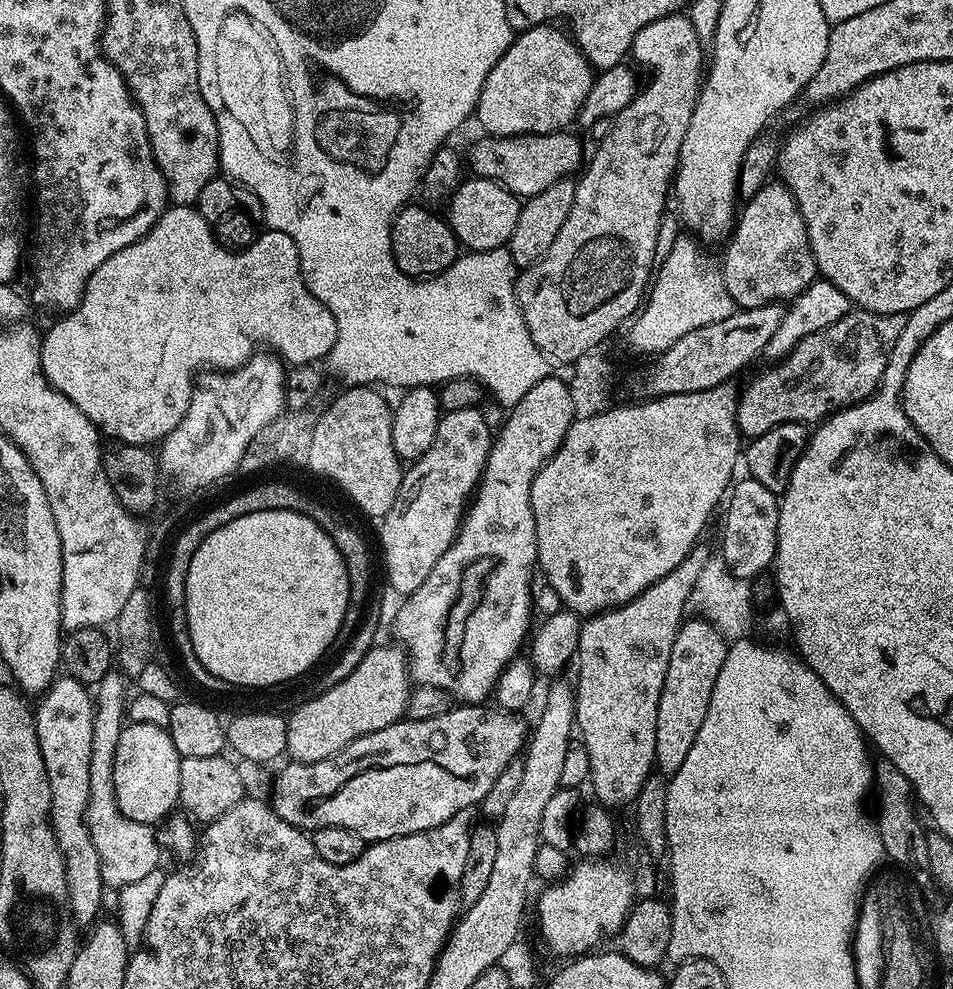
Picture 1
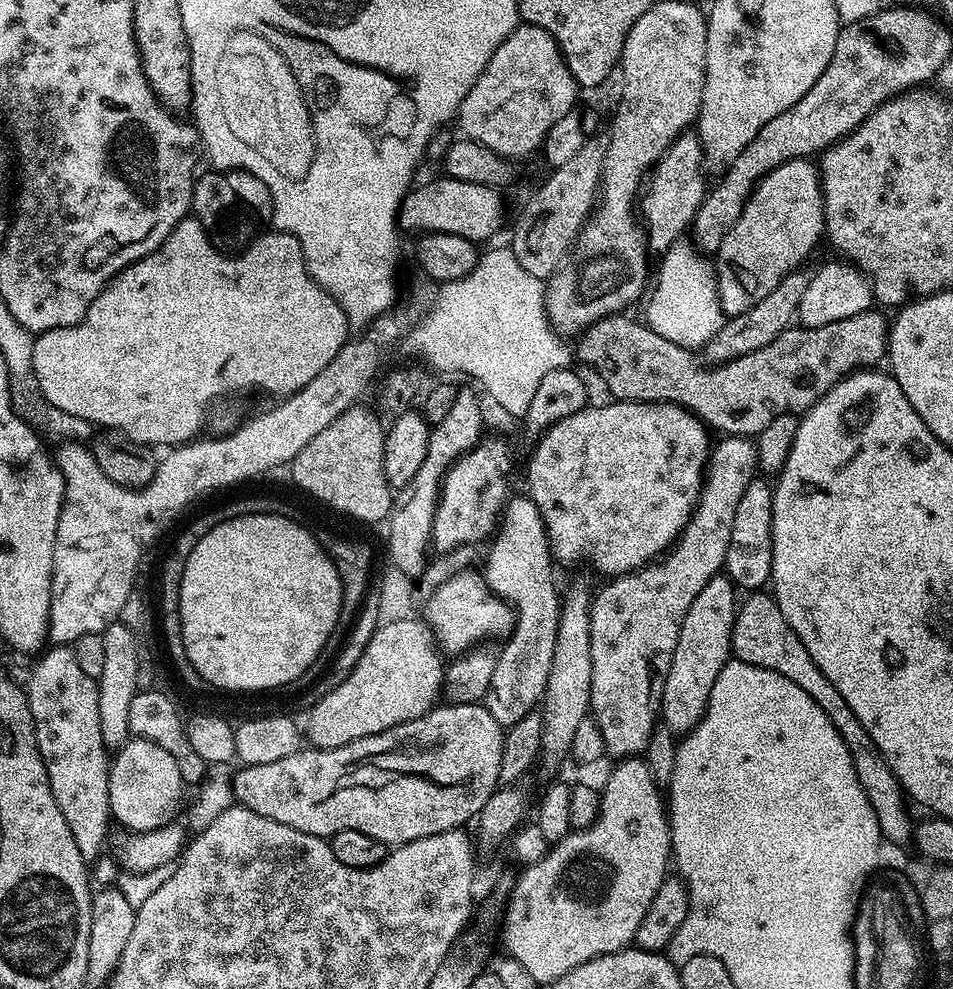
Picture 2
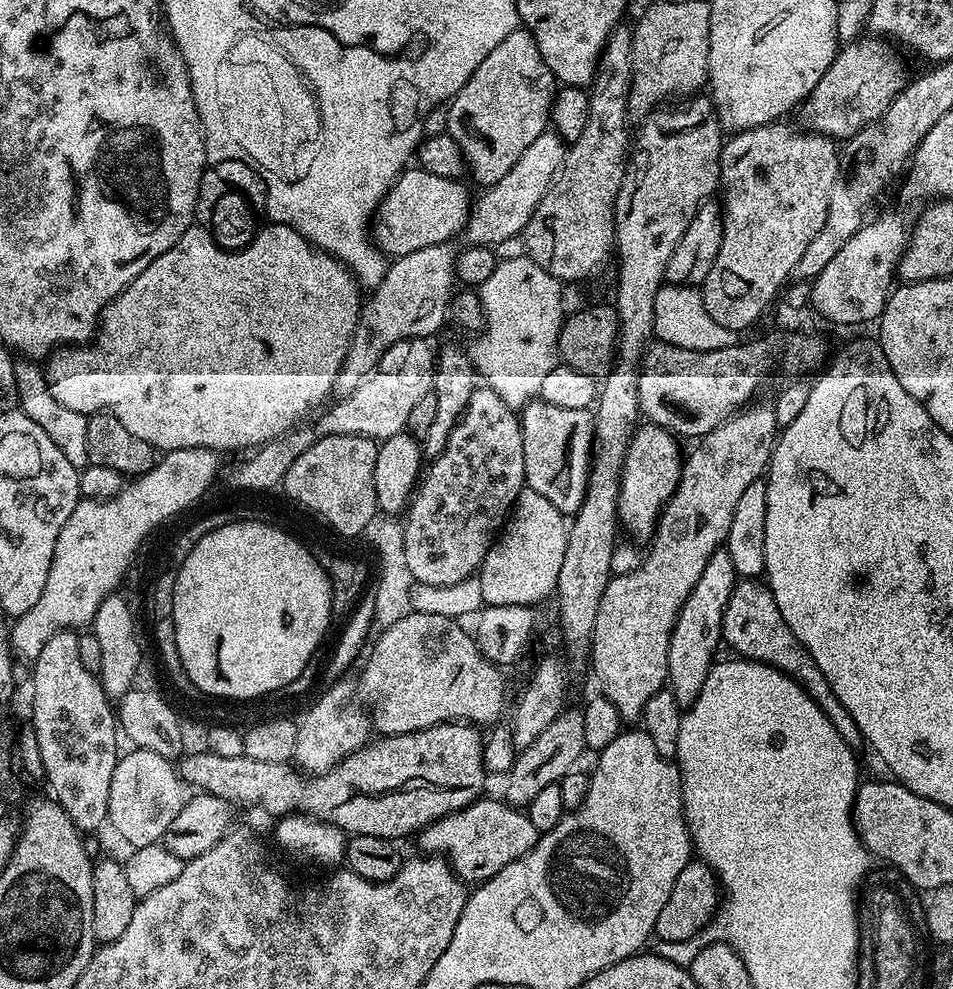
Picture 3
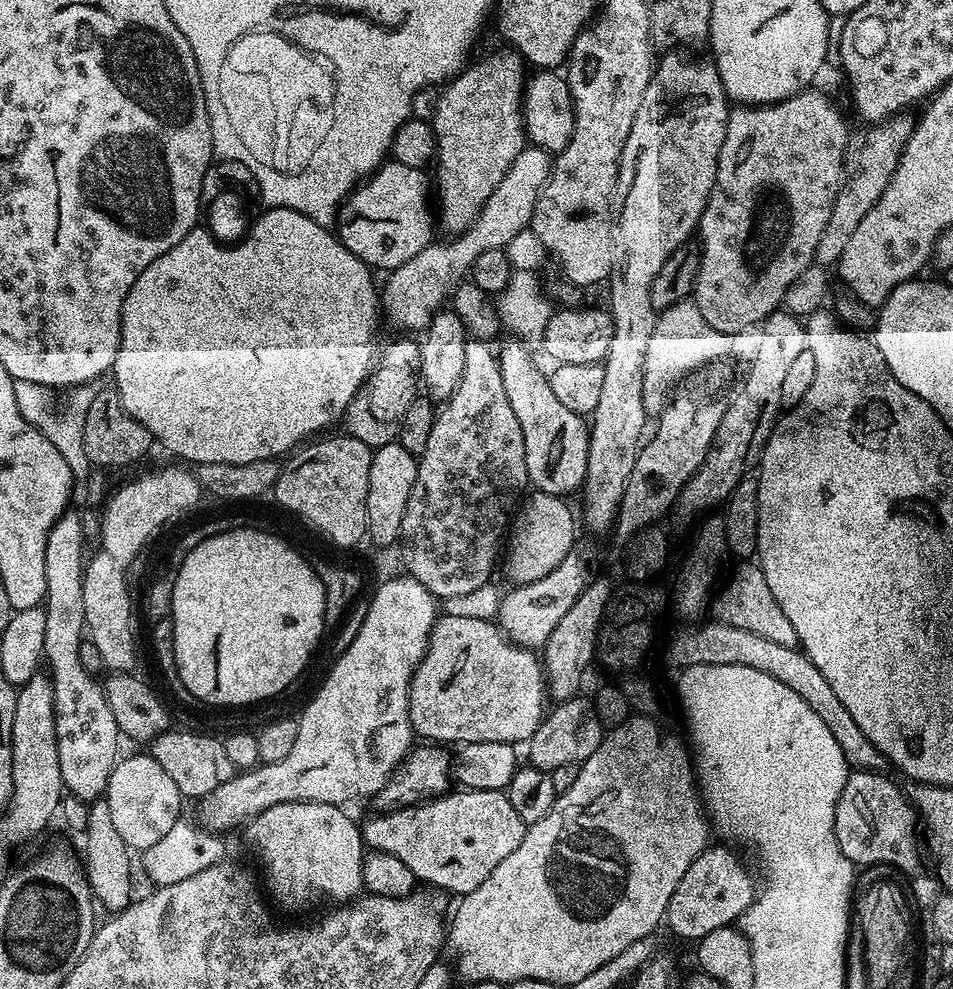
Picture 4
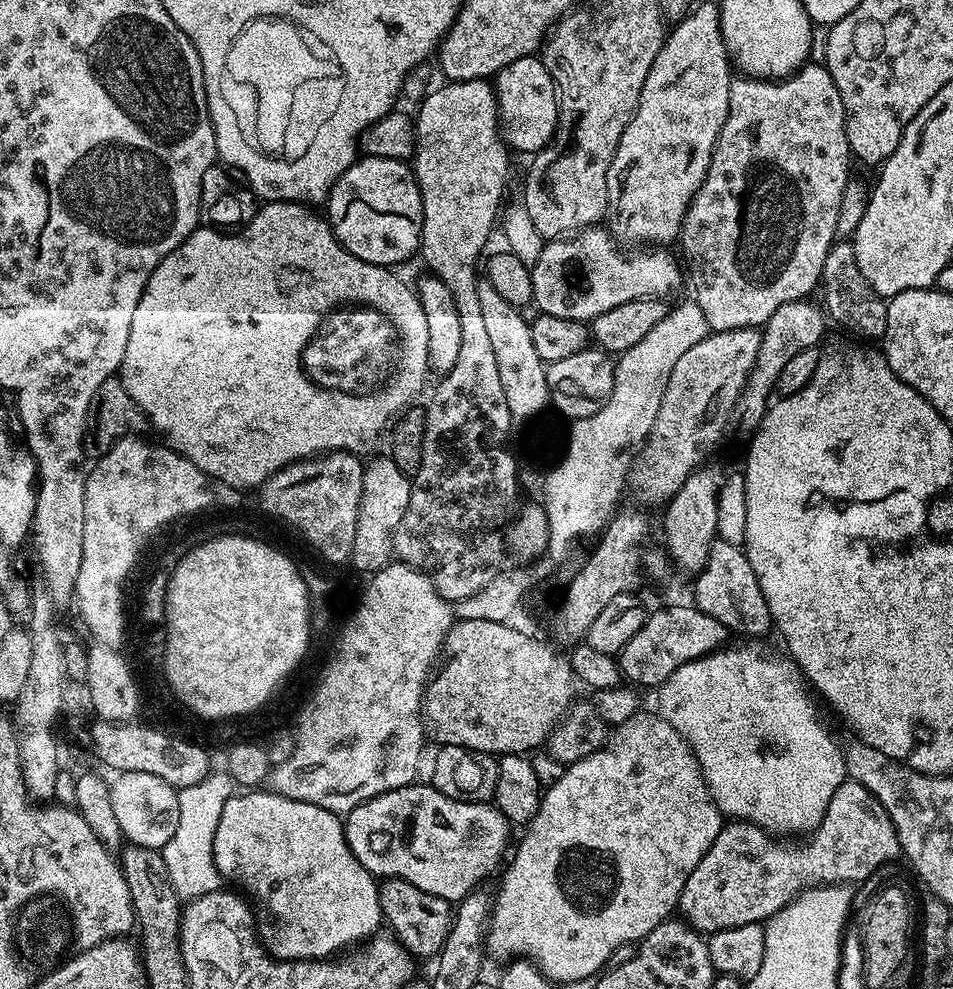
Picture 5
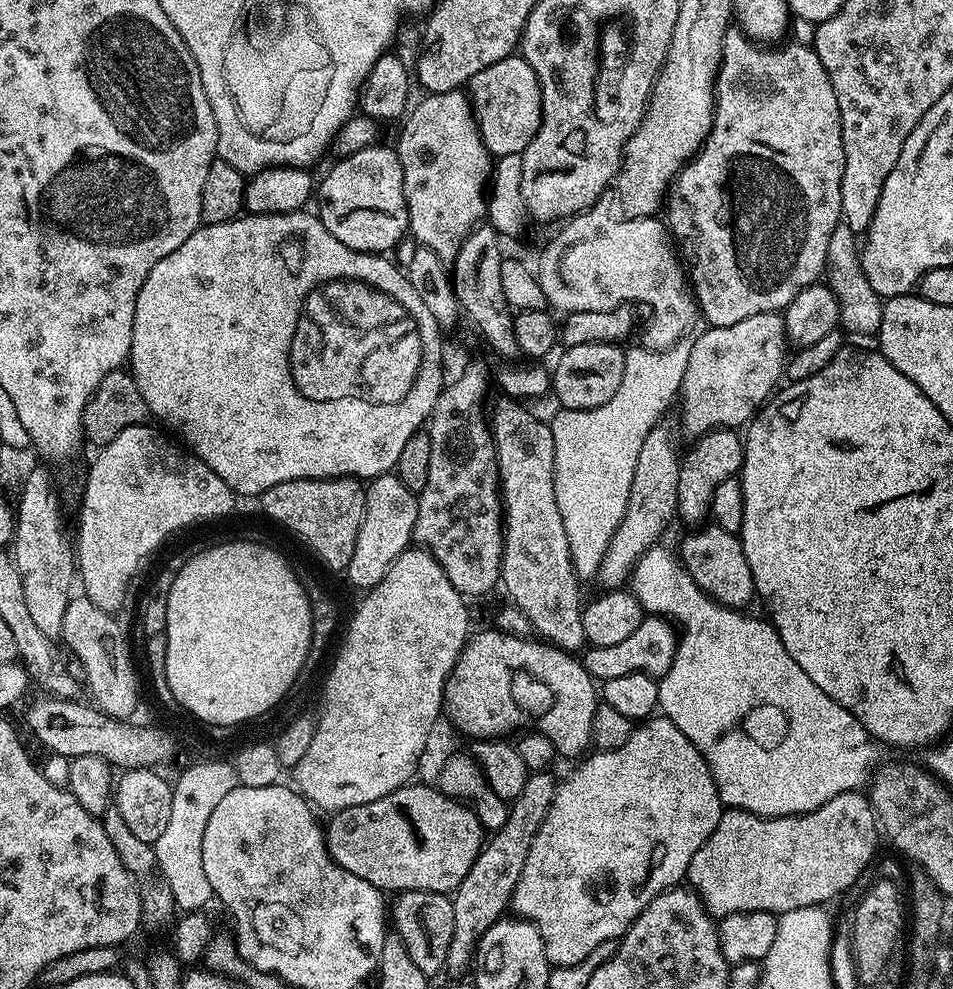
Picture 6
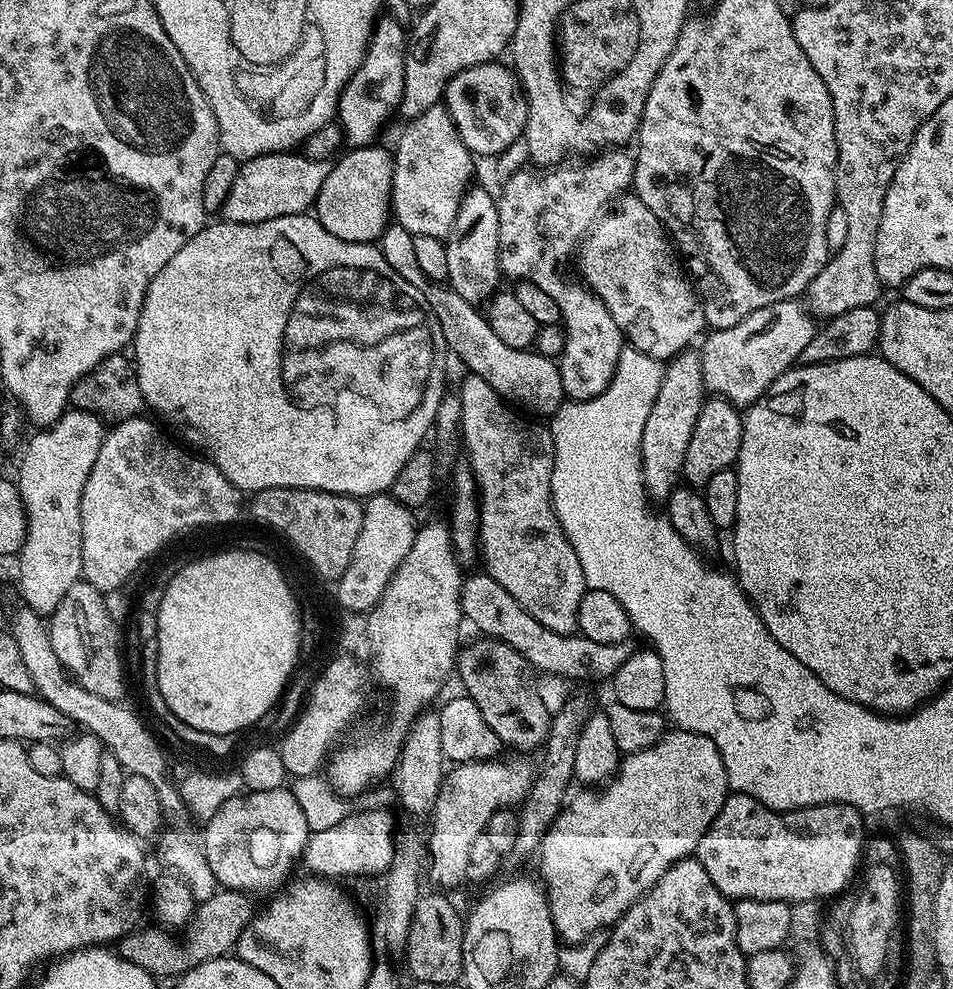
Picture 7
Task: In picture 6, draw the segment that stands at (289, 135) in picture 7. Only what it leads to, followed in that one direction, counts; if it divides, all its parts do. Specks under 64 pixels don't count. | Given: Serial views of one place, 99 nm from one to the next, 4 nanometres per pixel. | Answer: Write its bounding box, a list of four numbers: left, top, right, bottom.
[205,82,336,174]

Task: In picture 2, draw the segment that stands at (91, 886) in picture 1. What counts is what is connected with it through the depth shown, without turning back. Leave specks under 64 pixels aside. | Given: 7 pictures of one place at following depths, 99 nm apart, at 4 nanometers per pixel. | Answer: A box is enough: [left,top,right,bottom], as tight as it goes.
[26,647,112,862]

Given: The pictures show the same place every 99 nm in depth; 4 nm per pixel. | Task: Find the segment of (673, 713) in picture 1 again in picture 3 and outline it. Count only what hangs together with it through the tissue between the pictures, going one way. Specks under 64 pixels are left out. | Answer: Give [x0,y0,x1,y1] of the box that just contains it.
[668,551,737,706]

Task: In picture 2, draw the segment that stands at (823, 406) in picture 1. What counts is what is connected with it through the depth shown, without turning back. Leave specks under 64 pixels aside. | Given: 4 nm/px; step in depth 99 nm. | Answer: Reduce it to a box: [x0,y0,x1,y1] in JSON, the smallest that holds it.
[574,310,890,438]

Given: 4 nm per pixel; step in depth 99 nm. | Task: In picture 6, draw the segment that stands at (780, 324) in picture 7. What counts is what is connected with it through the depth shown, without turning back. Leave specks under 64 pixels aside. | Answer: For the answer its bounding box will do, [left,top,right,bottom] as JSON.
[678,312,786,438]

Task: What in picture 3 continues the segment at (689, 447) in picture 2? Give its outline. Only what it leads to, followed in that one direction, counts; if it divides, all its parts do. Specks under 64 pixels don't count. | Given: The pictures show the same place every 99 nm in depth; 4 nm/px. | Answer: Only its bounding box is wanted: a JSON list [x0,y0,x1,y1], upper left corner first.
[519,398,682,541]

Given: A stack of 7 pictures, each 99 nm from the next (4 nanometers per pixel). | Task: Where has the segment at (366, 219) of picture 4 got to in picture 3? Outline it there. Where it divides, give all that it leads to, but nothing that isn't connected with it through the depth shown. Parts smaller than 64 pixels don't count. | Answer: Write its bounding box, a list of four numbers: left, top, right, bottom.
[370,166,474,258]

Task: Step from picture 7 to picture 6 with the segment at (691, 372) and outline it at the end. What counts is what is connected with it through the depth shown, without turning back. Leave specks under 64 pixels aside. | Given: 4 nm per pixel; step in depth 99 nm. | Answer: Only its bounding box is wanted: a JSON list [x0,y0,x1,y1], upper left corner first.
[598,426,682,590]

